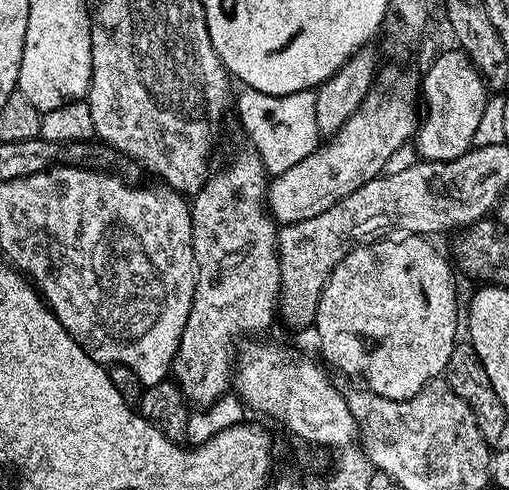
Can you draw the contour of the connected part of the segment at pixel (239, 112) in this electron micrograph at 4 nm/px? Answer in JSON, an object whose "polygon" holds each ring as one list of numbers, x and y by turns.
{"polygon":[[247,86,241,87,239,90,241,91,240,97,237,95,234,100,234,112,240,119,243,135,257,147,269,177,290,170,290,166,298,166,298,162,302,162,302,158,306,158,321,143,318,114,315,113,315,91,292,92,285,96,275,96]]}

